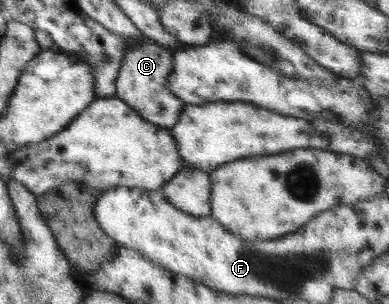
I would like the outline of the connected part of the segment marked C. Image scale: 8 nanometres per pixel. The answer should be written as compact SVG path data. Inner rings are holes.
M148 39L140 43L128 43L116 77L115 92L116 97L130 105L143 119L169 129L178 122L180 112L186 106L186 102L168 89L168 78L172 76L175 68L173 54L172 50Z

